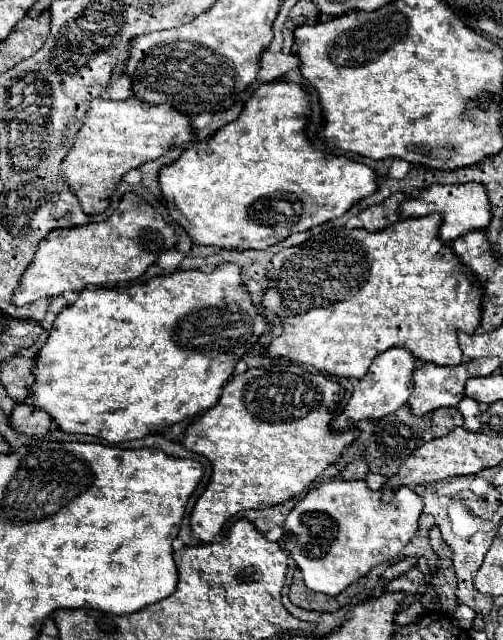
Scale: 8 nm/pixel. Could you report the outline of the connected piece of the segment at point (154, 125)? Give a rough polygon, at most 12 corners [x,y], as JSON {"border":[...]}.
{"border":[[96,98],[62,176],[96,216],[128,170],[182,146],[186,114]]}

